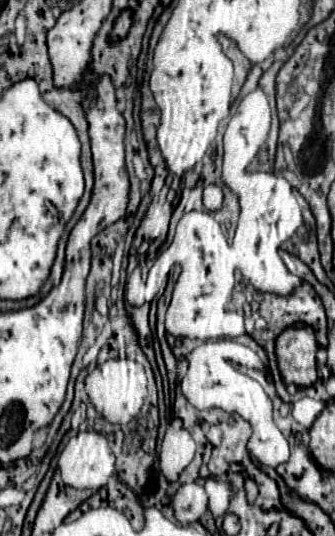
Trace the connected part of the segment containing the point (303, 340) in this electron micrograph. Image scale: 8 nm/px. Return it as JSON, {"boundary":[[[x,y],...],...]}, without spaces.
{"boundary":[[[289,327],[275,343],[279,371],[285,383],[297,387],[311,387],[317,381],[315,353],[319,345],[311,327]]]}

